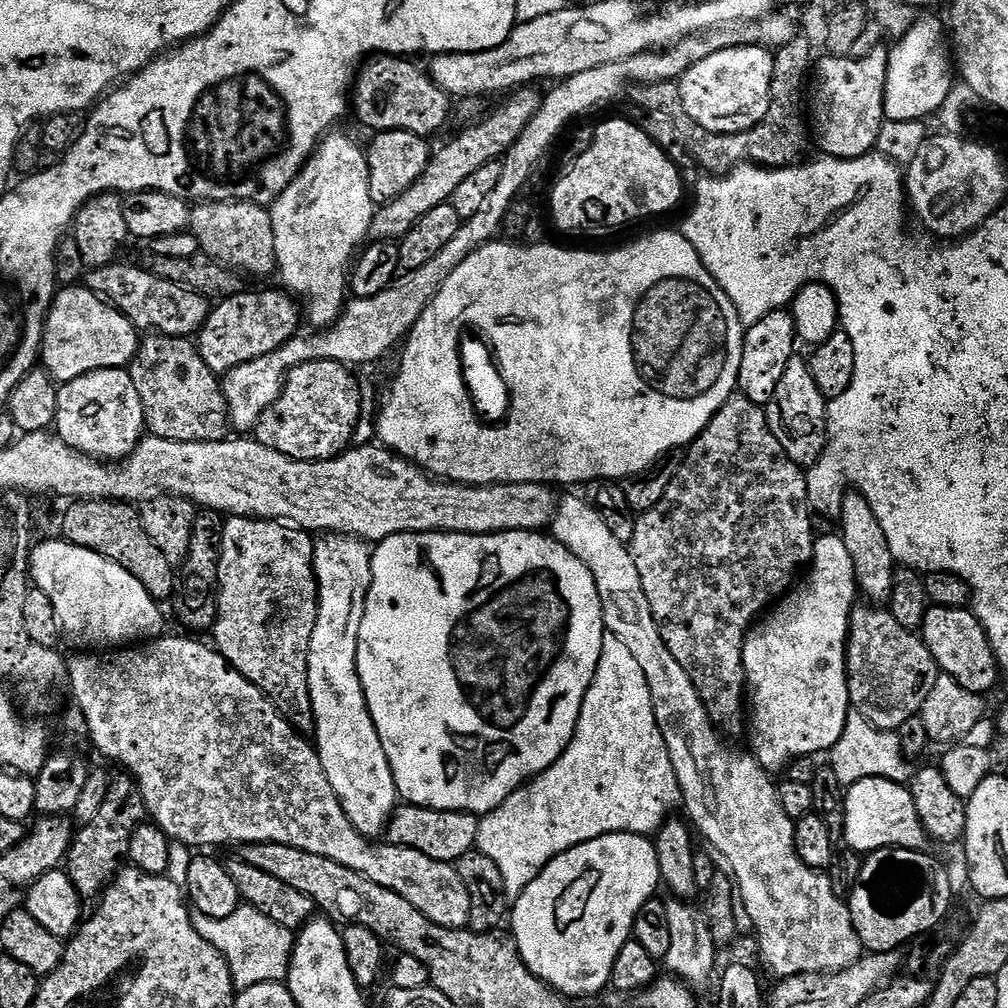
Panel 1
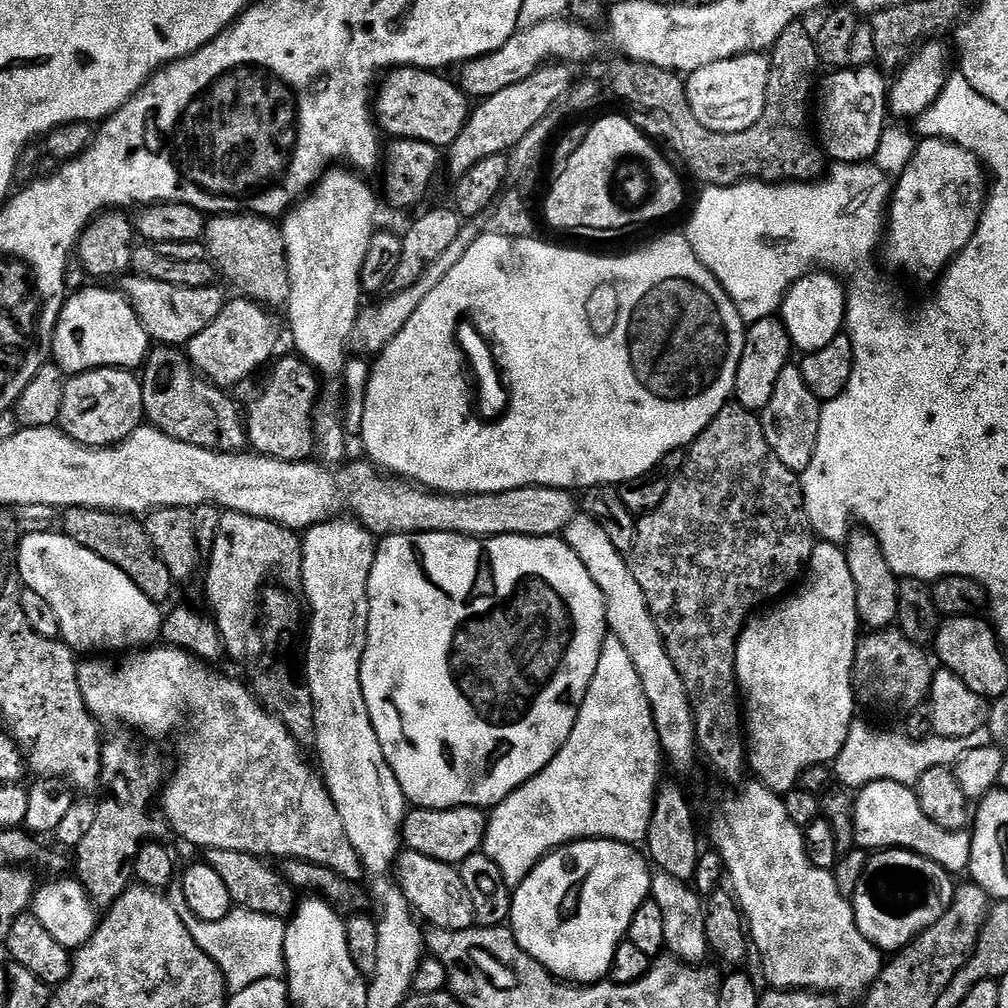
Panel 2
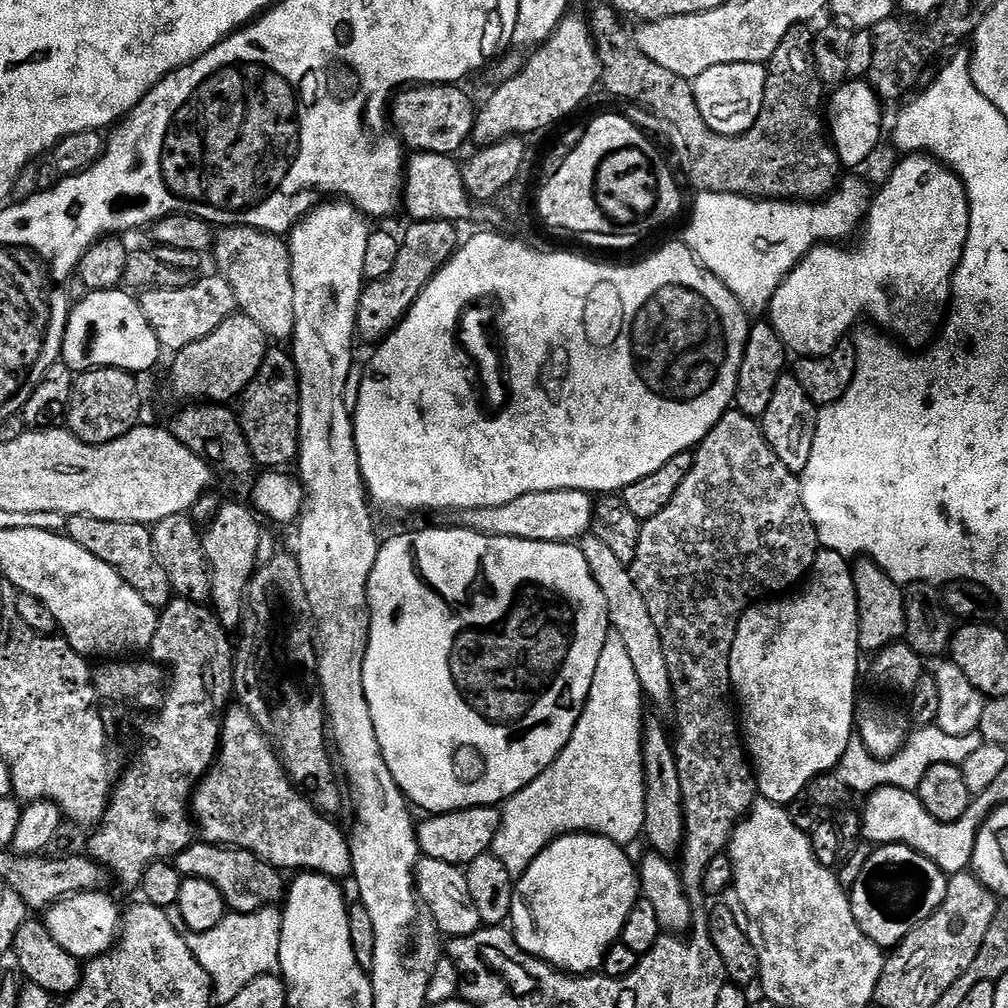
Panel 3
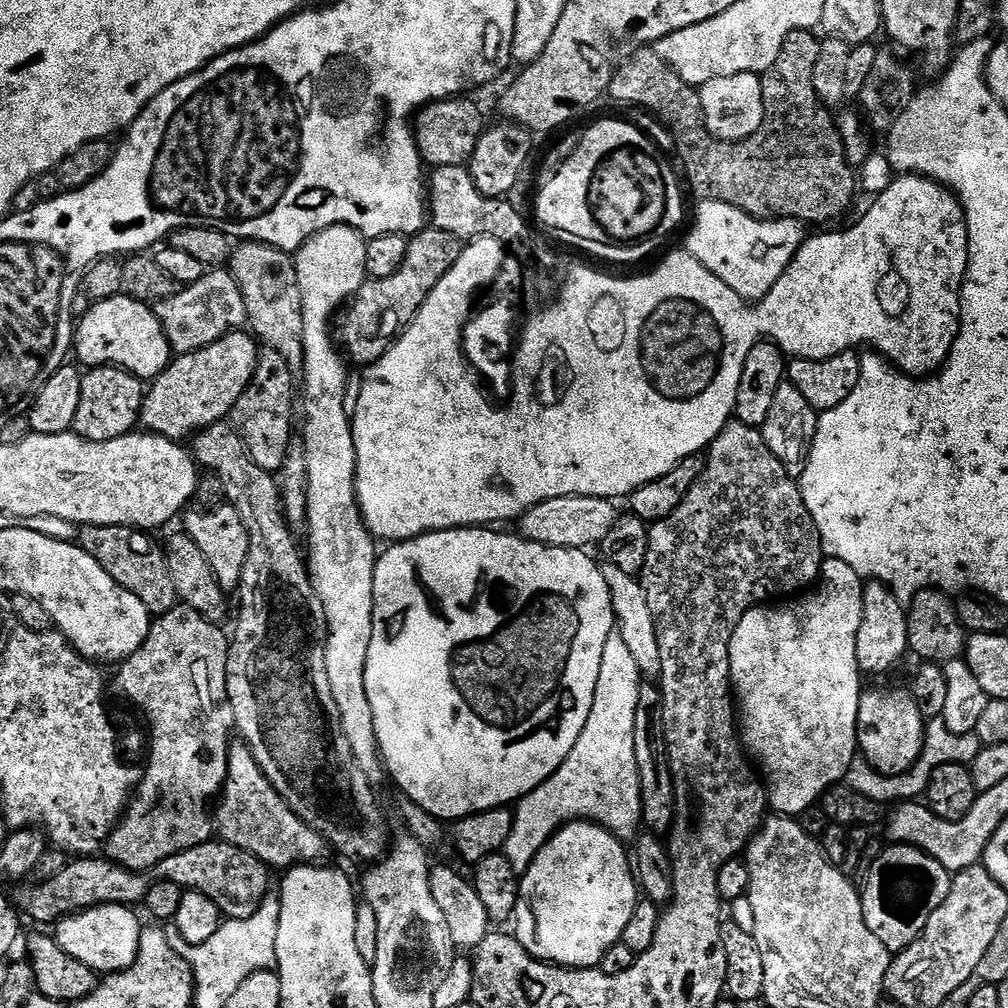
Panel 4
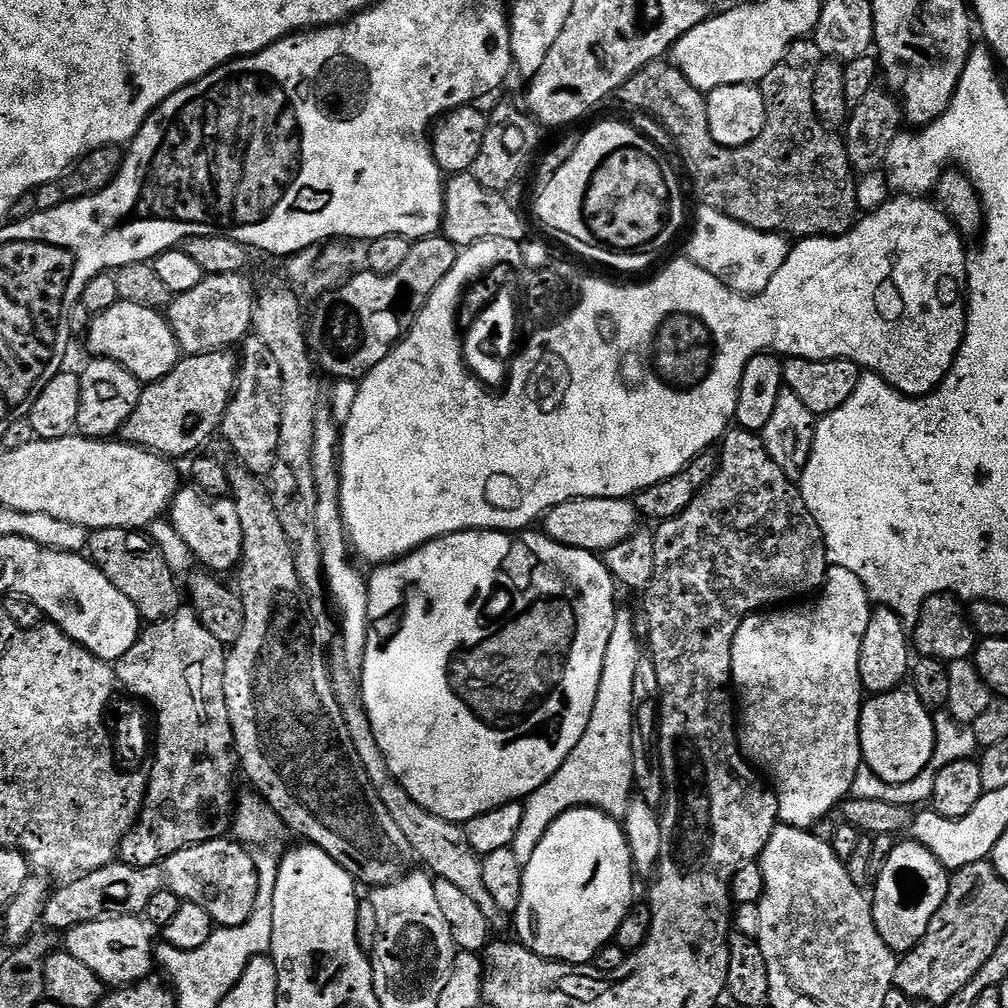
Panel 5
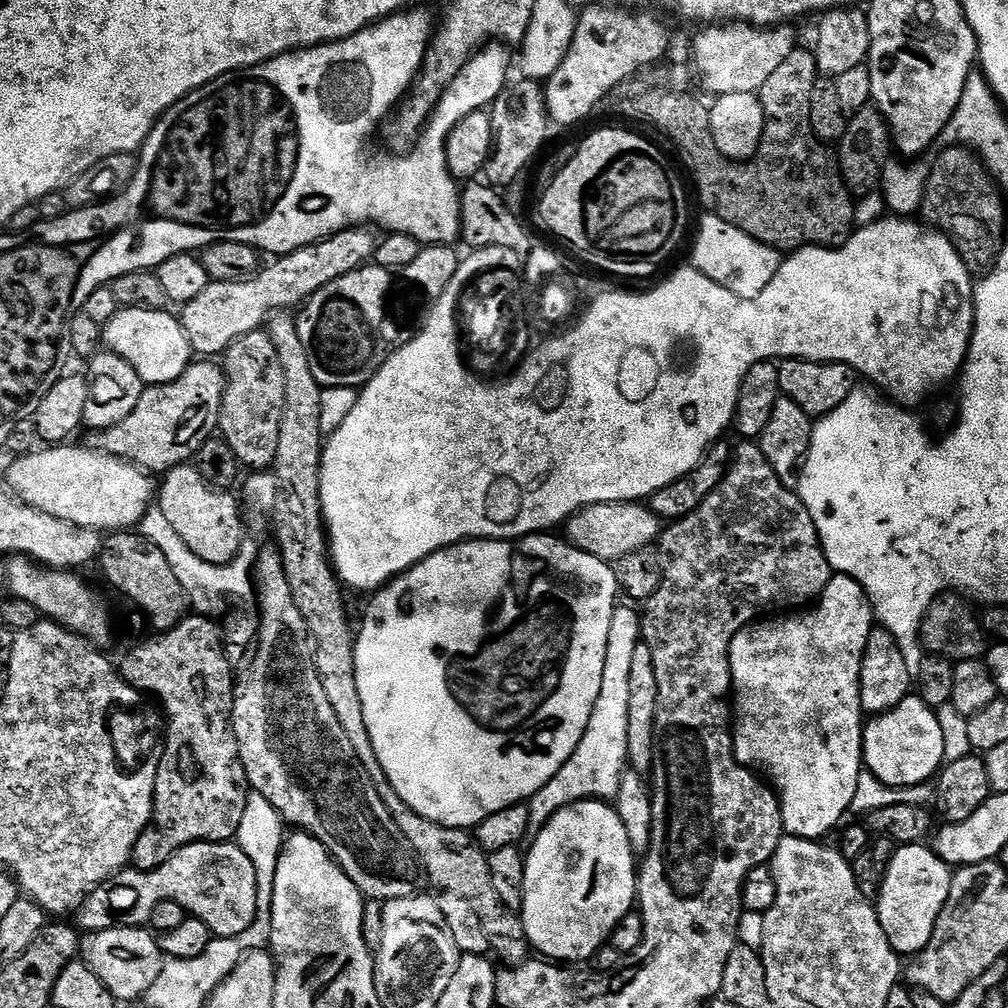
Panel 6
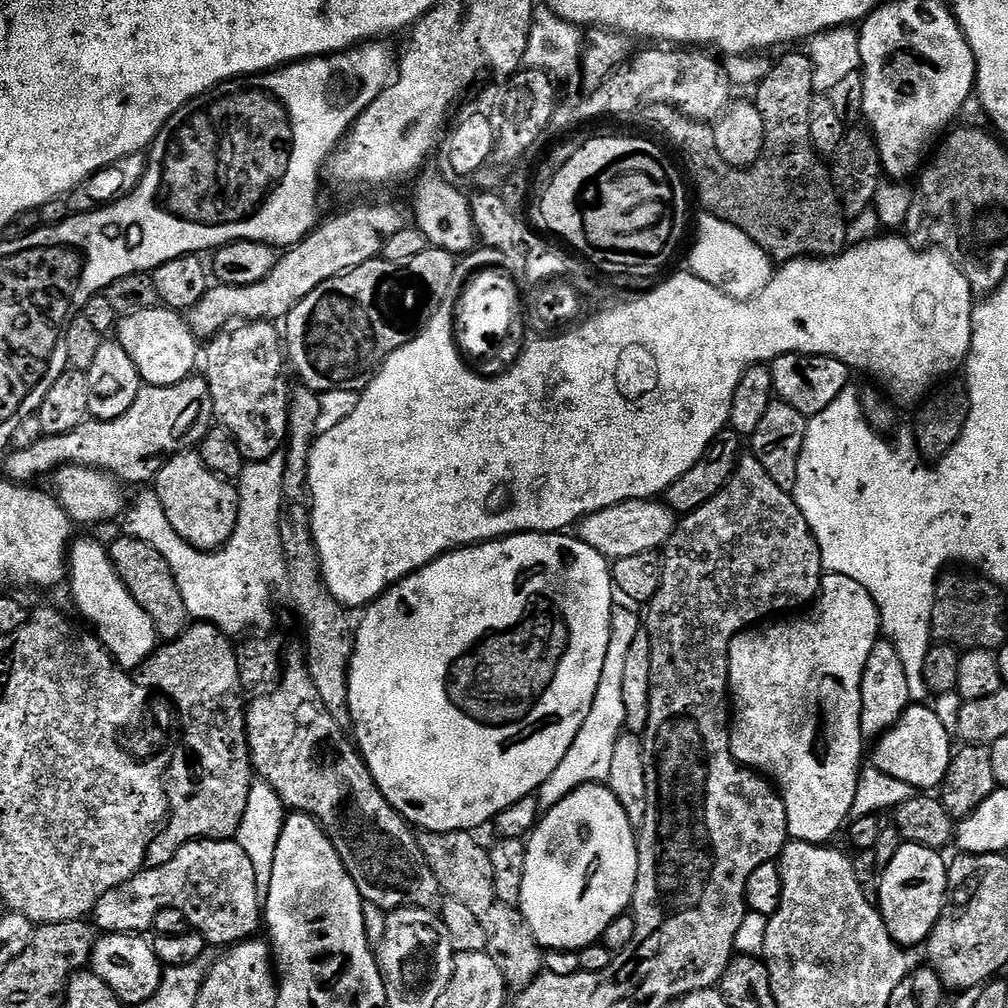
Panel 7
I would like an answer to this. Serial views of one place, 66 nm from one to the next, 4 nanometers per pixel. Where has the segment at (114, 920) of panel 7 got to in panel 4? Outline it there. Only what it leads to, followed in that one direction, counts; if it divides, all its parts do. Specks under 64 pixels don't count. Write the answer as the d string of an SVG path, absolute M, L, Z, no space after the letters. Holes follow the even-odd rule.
M209 842L202 846L194 846L194 850L186 850L182 854L174 854L166 858L155 870L157 877L176 883L183 890L191 890L206 894L214 906L218 906L221 917L230 920L250 918L258 906L268 899L268 865L262 863L254 854L242 850L233 844ZM76 858L66 865L60 874L37 883L37 888L20 888L14 895L17 905L32 920L40 924L55 925L66 916L96 908L100 904L126 904L136 906L145 899L150 885L147 875L137 874L112 863L107 858Z

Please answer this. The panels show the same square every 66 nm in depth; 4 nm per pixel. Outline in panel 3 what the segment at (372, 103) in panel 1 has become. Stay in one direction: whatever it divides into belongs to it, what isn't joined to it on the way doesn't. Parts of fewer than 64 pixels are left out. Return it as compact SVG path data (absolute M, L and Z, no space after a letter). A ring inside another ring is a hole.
M454 84L412 86L401 91L390 104L390 124L401 145L412 152L429 152L455 157L456 151L472 139L477 105Z

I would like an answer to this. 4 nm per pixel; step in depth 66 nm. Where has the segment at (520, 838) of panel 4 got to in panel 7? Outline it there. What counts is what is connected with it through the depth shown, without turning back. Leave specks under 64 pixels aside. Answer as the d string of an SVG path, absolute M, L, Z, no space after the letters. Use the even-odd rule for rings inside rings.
M613 607L610 622L610 650L606 650L606 666L602 668L602 682L598 682L598 694L594 698L594 706L590 706L590 714L586 714L586 722L582 722L582 730L578 730L578 738L566 750L566 758L558 762L558 770L546 778L546 782L538 790L541 809L556 808L558 802L569 799L572 793L579 792L587 784L604 784L610 774L610 762L614 759L614 746L626 728L626 705L622 703L622 682L624 680L626 658L636 640L642 636L642 616L631 607Z

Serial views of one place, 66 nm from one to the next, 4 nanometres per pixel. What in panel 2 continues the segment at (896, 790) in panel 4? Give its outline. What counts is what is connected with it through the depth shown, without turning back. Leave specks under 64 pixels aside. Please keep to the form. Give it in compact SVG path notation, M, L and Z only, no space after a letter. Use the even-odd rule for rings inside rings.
M856 718L846 734L846 742L842 742L842 750L835 758L834 776L849 790L859 790L870 782L879 780L893 780L899 784L915 786L922 774L926 774L926 770L934 766L946 768L955 765L956 760L966 754L966 750L978 750L987 744L992 744L992 735L988 728L974 730L974 734L966 738L942 738L933 734L925 740L912 740L903 731L879 732Z

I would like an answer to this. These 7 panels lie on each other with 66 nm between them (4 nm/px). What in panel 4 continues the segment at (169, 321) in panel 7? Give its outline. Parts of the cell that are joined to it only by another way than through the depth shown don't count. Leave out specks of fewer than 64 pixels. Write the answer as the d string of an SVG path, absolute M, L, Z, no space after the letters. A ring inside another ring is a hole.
M123 294L109 300L95 301L79 317L74 328L74 356L85 369L119 366L144 382L161 376L174 359L172 347L155 311L145 301Z

